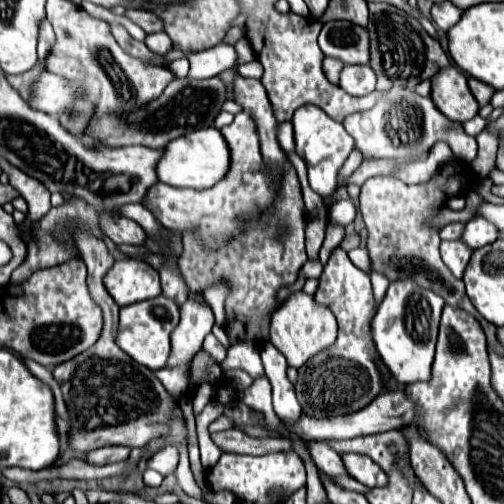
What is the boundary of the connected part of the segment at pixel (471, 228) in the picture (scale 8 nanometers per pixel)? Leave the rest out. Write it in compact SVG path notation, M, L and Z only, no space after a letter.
M474 217L466 223L466 229L462 233L462 241L466 241L472 249L484 247L498 239L498 229L494 223L490 223L486 217Z

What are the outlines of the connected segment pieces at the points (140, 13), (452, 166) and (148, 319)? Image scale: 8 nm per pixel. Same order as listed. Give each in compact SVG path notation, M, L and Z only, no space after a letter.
M128 9L126 17L130 17L134 23L138 23L146 33L158 33L164 31L164 21L152 13L152 11L144 11L144 9Z
M450 161L442 165L430 181L422 185L410 185L400 189L400 181L392 177L370 177L360 191L360 213L368 229L368 255L370 271L386 275L390 281L412 279L420 287L434 291L444 297L452 307L460 307L460 301L466 297L466 287L460 279L440 259L440 227L430 225L428 221L448 207L448 201L468 191L476 189L480 177L472 171L466 161Z
M158 295L148 301L132 303L120 309L120 327L118 327L118 347L126 351L134 361L140 365L146 365L148 369L156 371L166 367L170 359L170 335L176 329L180 321L180 307L176 305L174 299L168 299L164 295Z

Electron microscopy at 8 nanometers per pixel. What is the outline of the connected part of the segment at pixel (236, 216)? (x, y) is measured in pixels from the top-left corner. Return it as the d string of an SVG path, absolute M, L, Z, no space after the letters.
M242 111L234 117L234 121L220 129L230 145L230 173L214 187L194 191L194 189L176 189L166 183L154 185L150 189L150 205L154 205L152 213L166 225L166 229L174 233L182 233L184 229L198 229L200 237L216 247L220 241L230 237L240 229L244 219L250 219L260 209L268 207L274 197L274 189L278 187L278 173L262 165L260 155L260 139L258 131L252 125L252 115Z

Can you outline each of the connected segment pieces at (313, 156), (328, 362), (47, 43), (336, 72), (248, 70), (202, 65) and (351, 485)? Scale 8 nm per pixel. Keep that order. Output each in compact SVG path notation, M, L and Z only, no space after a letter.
M304 105L294 113L294 139L296 139L296 153L306 161L308 167L308 181L310 187L320 197L332 197L338 187L338 173L346 163L348 155L354 149L354 139L346 133L346 129L336 123L334 119L326 117L326 113L316 105Z
M336 247L324 265L320 275L320 285L314 299L326 305L338 319L338 339L326 351L306 363L306 369L298 371L296 393L302 411L324 417L334 413L352 413L366 407L380 391L382 379L374 363L374 345L370 335L370 321L374 317L374 297L370 275L358 269L346 255L342 247Z
M44 19L40 23L40 33L38 33L38 57L40 61L44 63L44 57L46 57L46 51L50 51L54 45L54 31L52 31L52 25L48 19Z
M326 57L326 59L324 59L324 67L322 67L322 69L324 69L326 79L328 79L330 83L338 85L338 83L340 83L342 67L344 67L344 63L342 63L342 61L338 61L338 59L334 59L334 57Z
M250 61L250 63L240 65L240 67L238 67L238 73L240 73L242 77L254 77L254 79L260 79L262 73L264 73L264 69L262 69L260 61Z
M216 45L214 49L206 49L202 53L190 55L190 73L188 79L208 79L216 77L224 69L236 65L236 51L232 45Z
M334 477L334 479L336 479L336 483L338 483L338 485L342 485L344 489L352 489L352 491L358 491L358 493L362 493L362 495L370 491L366 485L362 485L362 483L354 481L352 477Z

